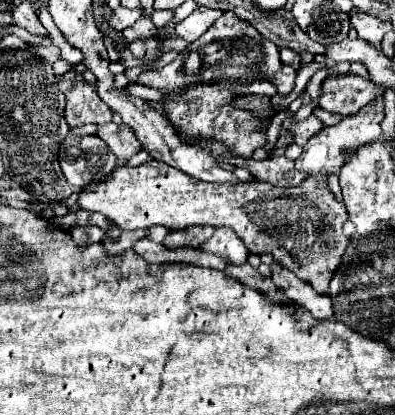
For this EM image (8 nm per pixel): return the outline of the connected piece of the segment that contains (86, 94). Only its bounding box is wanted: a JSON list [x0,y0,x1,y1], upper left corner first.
[66,79,112,127]

